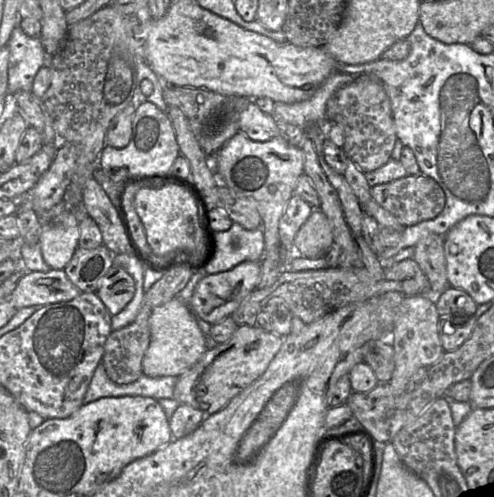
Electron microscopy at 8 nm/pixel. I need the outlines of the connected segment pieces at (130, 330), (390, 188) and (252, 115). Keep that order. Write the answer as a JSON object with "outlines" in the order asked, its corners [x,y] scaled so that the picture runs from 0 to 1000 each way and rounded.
{"outlines":[[[[291,598],[273,644],[219,676],[204,732],[231,771],[261,773],[289,755],[287,728],[304,690],[302,640],[310,622]]],[[[822,352],[783,368],[763,370],[751,376],[751,392],[818,455],[881,439],[897,425],[903,408],[897,380],[879,360],[862,352]]],[[[506,203],[490,223],[484,256],[486,266],[520,286],[571,274],[571,249],[565,249],[551,229],[530,225],[514,203]]]]}

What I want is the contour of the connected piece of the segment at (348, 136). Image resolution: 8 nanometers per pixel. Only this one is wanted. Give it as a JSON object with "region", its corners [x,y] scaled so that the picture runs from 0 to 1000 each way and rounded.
{"region":[[[729,151],[682,181],[660,211],[662,239],[696,262],[694,302],[737,348],[777,332],[789,318],[804,282],[791,205],[773,171]]]}

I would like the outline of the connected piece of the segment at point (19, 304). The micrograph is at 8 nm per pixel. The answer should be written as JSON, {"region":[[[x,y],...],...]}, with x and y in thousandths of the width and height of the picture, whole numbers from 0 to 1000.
{"region":[[[130,543],[61,545],[38,561],[18,606],[34,620],[85,618],[134,608],[164,586],[140,563]]]}

